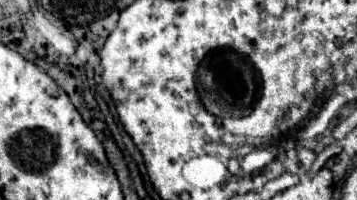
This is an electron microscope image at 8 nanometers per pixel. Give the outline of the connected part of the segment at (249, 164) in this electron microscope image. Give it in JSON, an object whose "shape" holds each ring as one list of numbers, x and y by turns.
{"shape":[[263,149,252,150,239,160,241,169,245,174,252,175,273,161,274,157,268,155,271,154,263,154]]}

